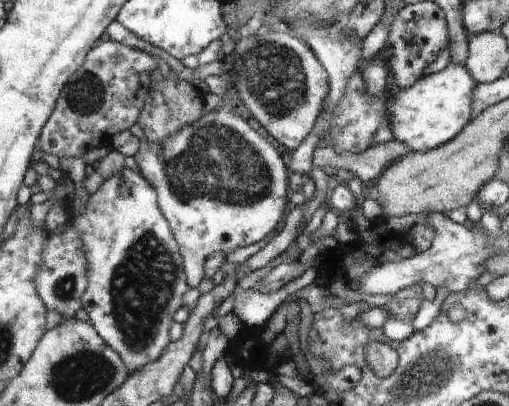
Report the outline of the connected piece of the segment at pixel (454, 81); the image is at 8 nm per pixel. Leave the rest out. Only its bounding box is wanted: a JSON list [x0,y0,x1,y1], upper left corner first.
[385,62,476,153]

